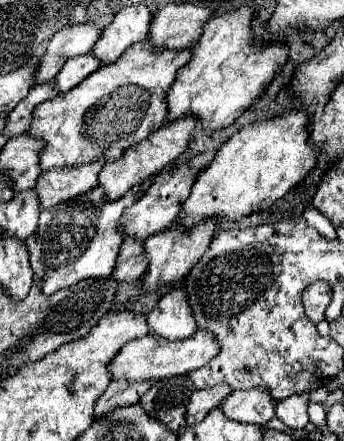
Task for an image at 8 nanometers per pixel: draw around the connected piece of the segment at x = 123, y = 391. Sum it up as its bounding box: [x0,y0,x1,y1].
[94,382,152,420]

